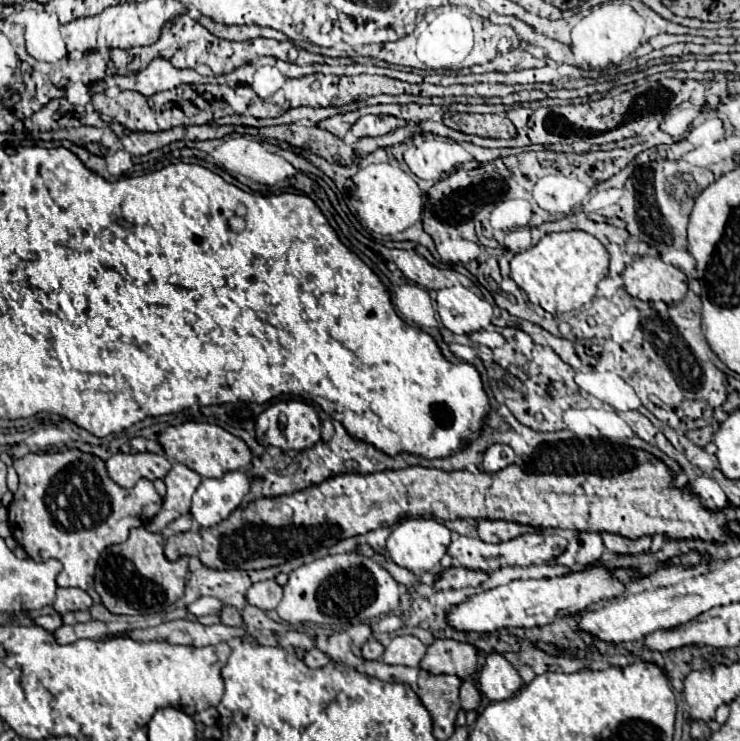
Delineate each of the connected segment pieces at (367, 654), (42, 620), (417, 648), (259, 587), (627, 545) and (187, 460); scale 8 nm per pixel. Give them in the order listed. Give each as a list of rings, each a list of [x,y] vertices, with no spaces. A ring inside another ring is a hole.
[[[367,640],[363,646],[363,658],[365,660],[379,660],[383,654],[383,646],[377,640]]]
[[[55,614],[55,616],[37,616],[37,618],[31,620],[31,624],[41,626],[41,628],[45,628],[47,632],[53,632],[53,630],[57,630],[63,622],[61,622],[61,616]]]
[[[395,636],[391,644],[385,648],[383,662],[385,664],[403,664],[417,666],[425,656],[427,646],[415,636]]]
[[[275,580],[257,582],[245,594],[247,604],[257,606],[261,610],[273,610],[273,608],[277,608],[277,604],[281,602],[281,596],[283,596],[283,588]]]
[[[603,532],[603,544],[607,550],[615,552],[615,554],[641,554],[641,552],[649,552],[651,548],[651,536],[641,536],[639,540],[629,540],[629,538],[623,538],[619,534],[609,534],[609,532]]]
[[[185,422],[179,426],[167,426],[157,436],[157,442],[163,446],[169,458],[185,464],[187,468],[195,470],[203,478],[221,478],[225,472],[247,468],[253,458],[251,450],[241,438],[225,432],[221,426],[207,424],[207,422]]]

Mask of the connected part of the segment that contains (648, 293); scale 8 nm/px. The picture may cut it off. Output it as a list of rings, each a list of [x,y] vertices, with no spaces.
[[[643,256],[631,262],[623,272],[623,282],[633,298],[647,302],[663,300],[665,304],[673,304],[687,294],[687,276],[661,258]]]

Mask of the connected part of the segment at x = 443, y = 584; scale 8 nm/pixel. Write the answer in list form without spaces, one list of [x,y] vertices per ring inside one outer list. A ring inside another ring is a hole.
[[[455,566],[441,572],[441,578],[435,582],[435,590],[451,590],[451,588],[465,588],[465,586],[477,588],[483,580],[487,580],[485,572],[481,570],[475,572],[475,570]]]

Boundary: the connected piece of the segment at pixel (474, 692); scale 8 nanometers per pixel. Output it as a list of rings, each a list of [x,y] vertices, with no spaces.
[[[469,678],[463,680],[461,692],[459,692],[459,700],[461,700],[461,708],[463,708],[465,712],[477,710],[479,702],[481,702],[481,694],[479,694],[479,690],[477,690],[477,686],[475,686],[473,680],[469,680]]]

